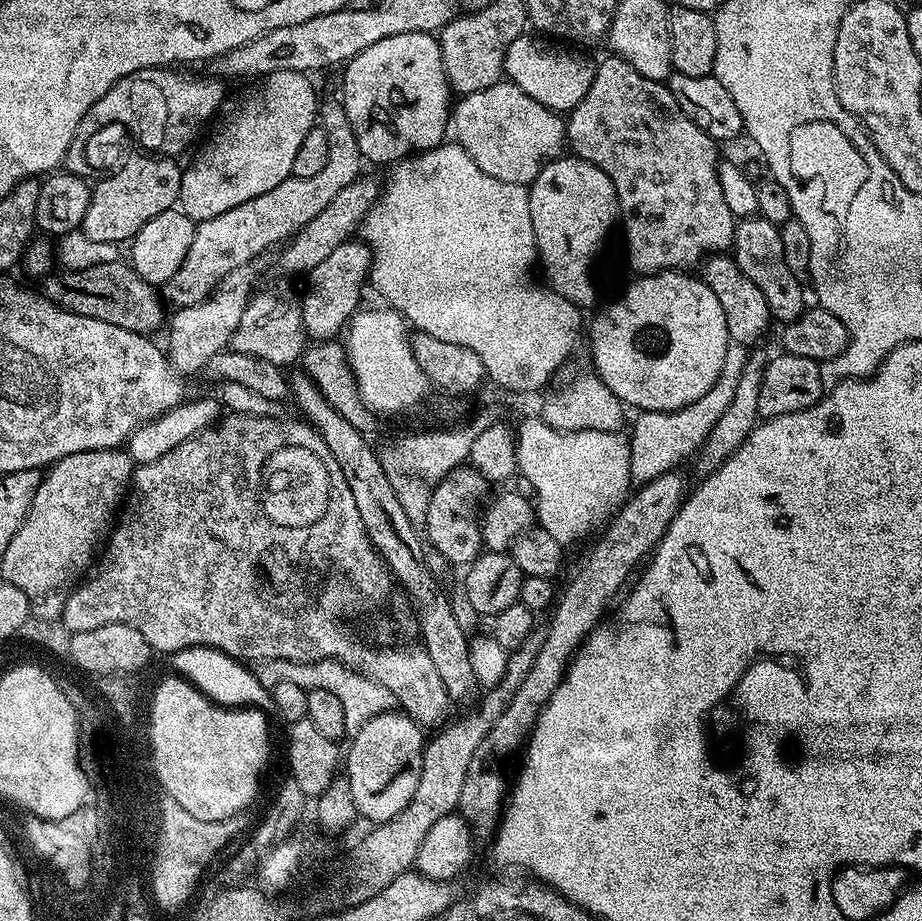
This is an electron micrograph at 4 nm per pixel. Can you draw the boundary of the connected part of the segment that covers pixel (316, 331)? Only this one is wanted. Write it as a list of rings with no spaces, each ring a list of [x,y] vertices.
[[[353,238],[342,242],[328,257],[318,262],[312,272],[307,273],[308,293],[300,300],[302,322],[305,333],[313,341],[323,342],[336,337],[345,331],[353,313],[361,307],[360,291],[369,279],[372,271],[372,252],[363,239]]]

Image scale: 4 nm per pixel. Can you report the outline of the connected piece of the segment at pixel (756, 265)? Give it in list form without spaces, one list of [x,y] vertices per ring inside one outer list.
[[[758,214],[737,219],[730,255],[742,270],[742,274],[746,274],[746,278],[750,278],[750,282],[754,282],[758,290],[762,290],[773,321],[780,320],[781,325],[786,325],[794,322],[806,311],[804,288],[800,285],[803,283],[797,276],[790,274],[790,266],[786,266],[782,238],[777,225],[766,222]]]

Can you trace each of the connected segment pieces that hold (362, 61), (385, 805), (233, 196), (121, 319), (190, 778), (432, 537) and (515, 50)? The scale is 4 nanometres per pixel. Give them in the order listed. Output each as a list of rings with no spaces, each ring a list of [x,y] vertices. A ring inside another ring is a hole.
[[[411,32],[410,34],[394,34],[394,38],[382,38],[382,42],[374,42],[374,46],[366,46],[362,54],[358,54],[353,60],[343,65],[344,72],[344,92],[342,99],[346,106],[346,118],[350,118],[350,126],[354,130],[354,138],[358,138],[358,150],[364,156],[365,161],[373,160],[376,164],[391,166],[417,152],[425,152],[431,148],[437,148],[439,144],[445,143],[446,133],[450,128],[450,89],[446,70],[442,62],[442,50],[440,49],[439,39],[431,32]]]
[[[393,710],[390,712],[383,712],[374,718],[370,718],[351,737],[352,745],[349,746],[348,752],[346,748],[346,768],[348,764],[346,775],[350,782],[350,794],[354,794],[354,806],[356,807],[357,813],[359,813],[361,817],[365,816],[366,819],[372,820],[368,822],[383,822],[394,819],[394,817],[407,806],[410,802],[410,798],[414,798],[414,790],[418,790],[418,778],[420,777],[420,771],[422,770],[422,754],[424,753],[424,746],[426,743],[426,735],[424,736],[424,732],[425,729],[417,724],[416,721],[410,719],[403,711]]]
[[[278,70],[263,77],[261,84],[264,85],[260,92],[253,96],[240,96],[237,100],[229,99],[223,105],[215,121],[216,129],[214,124],[207,133],[208,141],[199,145],[200,153],[193,158],[192,165],[180,173],[178,208],[192,221],[218,218],[218,214],[226,214],[226,210],[234,210],[234,206],[242,206],[242,202],[250,202],[250,198],[258,198],[258,194],[266,194],[266,190],[274,190],[274,186],[288,180],[303,139],[318,124],[318,95],[315,86],[308,80],[311,79],[305,73]]]
[[[131,263],[98,264],[90,266],[88,269],[60,270],[60,273],[58,272],[43,277],[43,295],[74,314],[86,318],[98,318],[102,322],[110,322],[114,326],[122,326],[122,330],[145,334],[152,334],[152,331],[163,320],[165,323],[165,301],[162,299],[161,293],[153,285],[144,281],[135,272]]]
[[[168,674],[164,676],[168,681],[167,686],[157,683],[152,690],[158,695],[158,702],[154,702],[154,711],[152,716],[154,719],[154,764],[159,766],[162,782],[168,784],[170,794],[184,808],[192,808],[192,812],[196,816],[208,816],[212,818],[215,815],[229,816],[235,808],[240,808],[243,800],[250,802],[256,800],[258,794],[256,791],[260,788],[260,775],[264,772],[264,767],[268,764],[268,720],[269,717],[261,712],[257,707],[221,707],[219,704],[211,702],[207,696],[195,687],[195,685],[182,682],[181,677],[176,674]]]
[[[471,466],[458,467],[438,482],[433,497],[430,498],[430,508],[426,515],[425,533],[431,551],[433,548],[442,559],[461,566],[471,564],[480,555],[482,541],[476,503],[484,495],[485,497],[489,495],[488,488],[490,488],[489,481]]]
[[[536,34],[519,36],[510,42],[510,50],[506,50],[504,76],[516,84],[518,90],[530,94],[534,102],[542,102],[542,106],[552,112],[567,114],[586,98],[586,90],[590,90],[590,82],[594,82],[596,73],[593,61],[571,50],[576,51]]]

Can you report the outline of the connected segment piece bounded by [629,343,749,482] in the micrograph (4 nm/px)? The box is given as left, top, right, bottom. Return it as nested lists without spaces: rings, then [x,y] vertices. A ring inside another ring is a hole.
[[[729,343],[726,362],[718,374],[718,382],[698,402],[682,406],[673,412],[640,412],[630,429],[630,476],[633,481],[653,480],[662,474],[679,469],[684,459],[691,457],[710,434],[714,422],[722,418],[726,406],[734,399],[738,378],[742,378],[742,366],[746,366],[749,349],[742,344]]]

